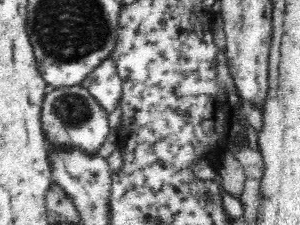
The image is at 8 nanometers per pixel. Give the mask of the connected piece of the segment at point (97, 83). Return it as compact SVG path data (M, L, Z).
M109 57L97 65L81 83L109 114L116 109L122 97L123 80L117 69L117 62Z

